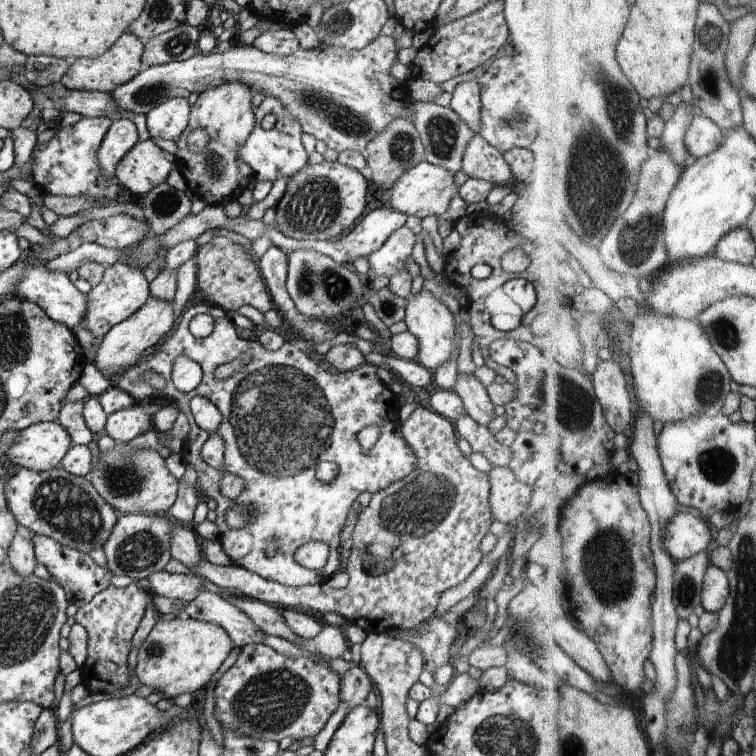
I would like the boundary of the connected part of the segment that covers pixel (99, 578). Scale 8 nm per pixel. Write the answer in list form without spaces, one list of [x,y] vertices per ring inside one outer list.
[[[22,528],[19,530],[30,535],[38,564],[46,566],[46,569],[51,574],[51,578],[64,588],[69,604],[82,608],[99,592],[102,592],[104,588],[108,588],[111,585],[113,574],[107,568],[98,566],[87,552],[80,552],[76,548],[64,546],[58,540],[48,538],[48,536],[33,534]]]

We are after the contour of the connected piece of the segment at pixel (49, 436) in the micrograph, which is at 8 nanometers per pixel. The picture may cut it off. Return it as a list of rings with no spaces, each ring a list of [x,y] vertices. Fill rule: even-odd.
[[[44,421],[20,431],[7,455],[17,467],[48,471],[60,466],[71,445],[70,435],[60,423]]]

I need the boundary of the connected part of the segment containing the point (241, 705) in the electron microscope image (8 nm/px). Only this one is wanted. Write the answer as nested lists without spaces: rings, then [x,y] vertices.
[[[250,643],[242,647],[234,665],[223,674],[214,687],[214,716],[222,728],[237,730],[240,736],[248,738],[276,742],[286,737],[292,740],[312,738],[324,728],[339,704],[340,680],[341,675],[332,672],[322,658],[292,658],[280,654],[268,645]]]

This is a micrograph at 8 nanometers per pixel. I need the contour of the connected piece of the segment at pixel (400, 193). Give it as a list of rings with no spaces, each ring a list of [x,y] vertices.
[[[422,161],[404,172],[396,184],[381,198],[381,203],[390,206],[406,216],[426,217],[444,217],[448,210],[450,201],[459,194],[459,188],[454,181],[455,175],[440,166],[434,166],[430,162]]]

